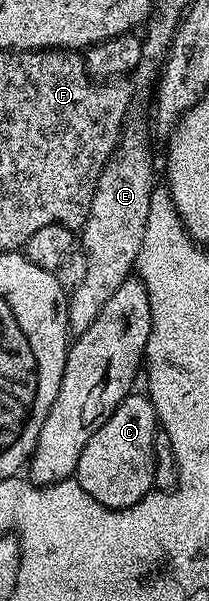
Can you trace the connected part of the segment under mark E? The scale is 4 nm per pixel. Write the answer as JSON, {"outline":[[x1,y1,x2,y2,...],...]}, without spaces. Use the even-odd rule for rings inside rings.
{"outline":[[129,119,115,152,98,178,90,214,78,236,79,247,84,247,84,277,67,297,68,331,73,337,78,338,90,330,102,306,110,302,114,290,133,275,136,267,138,250,142,250,142,237,146,234,146,218,150,218,150,194,154,187,147,132,150,132,149,127,146,124,144,127,142,121]]}

